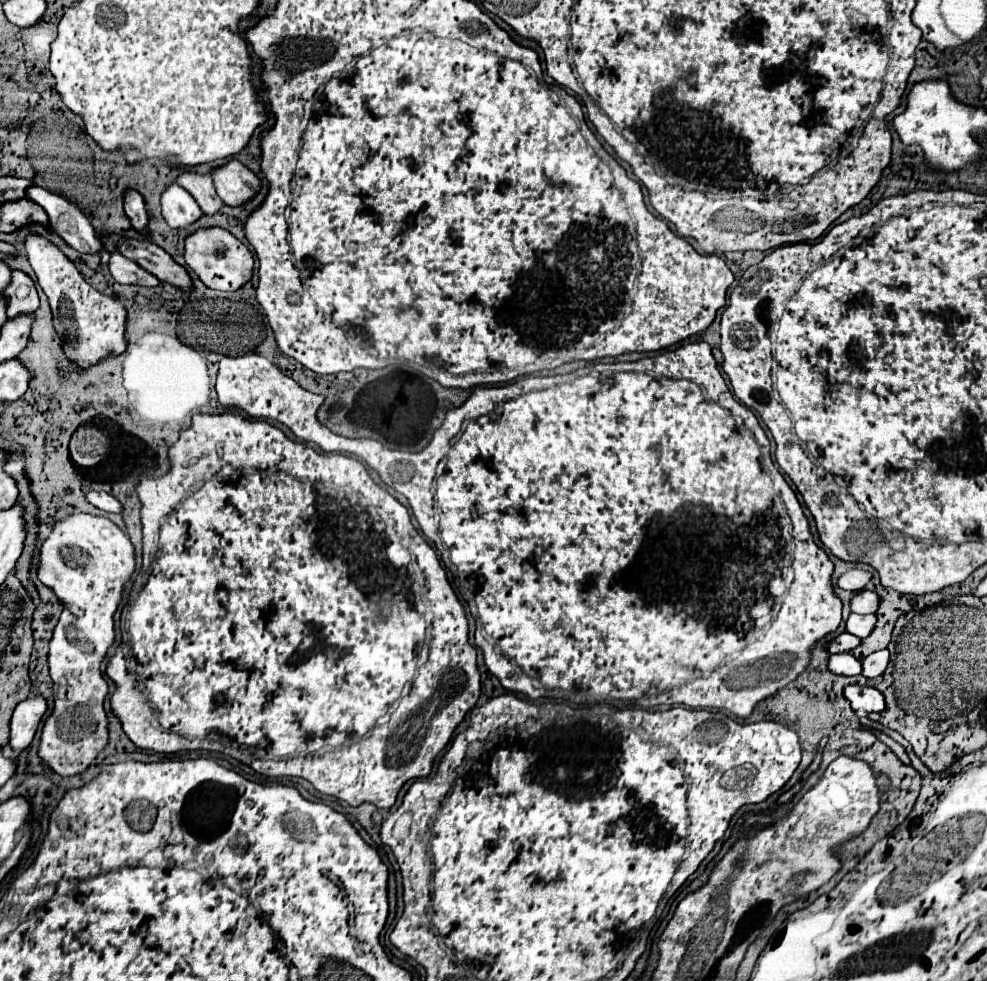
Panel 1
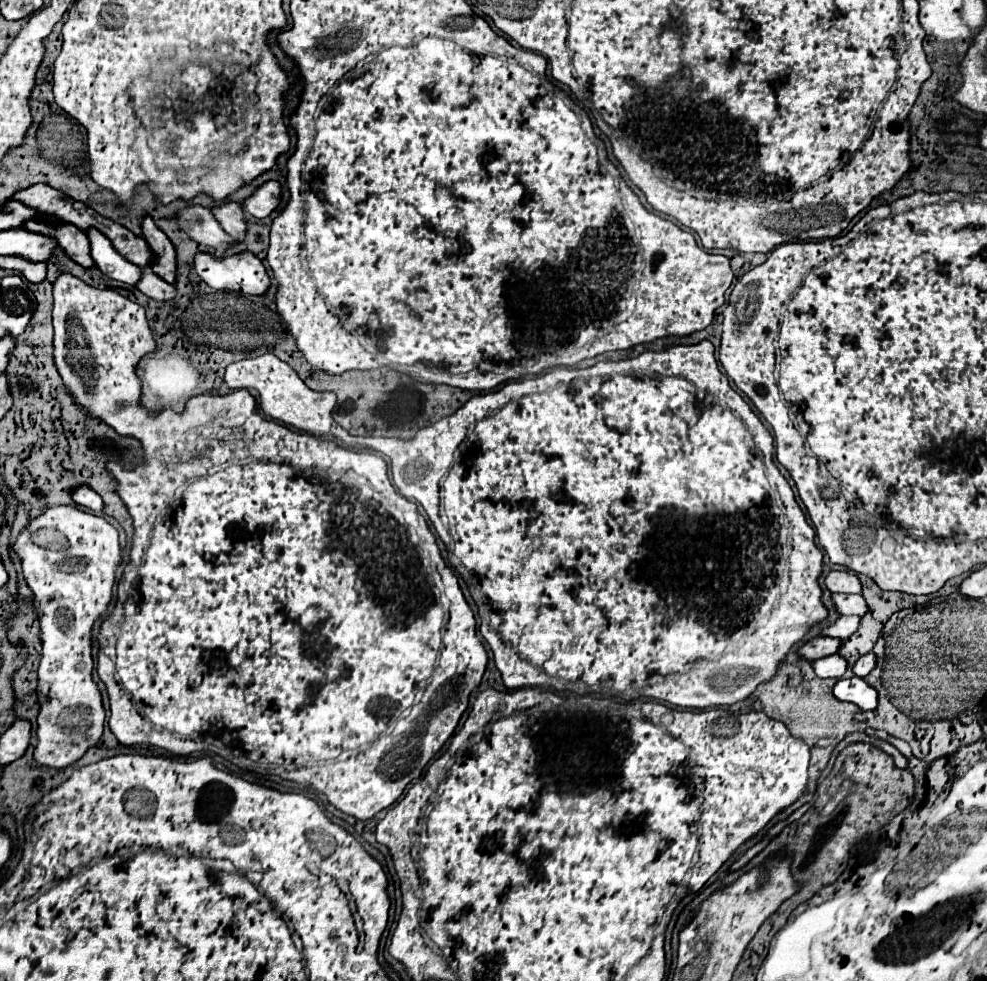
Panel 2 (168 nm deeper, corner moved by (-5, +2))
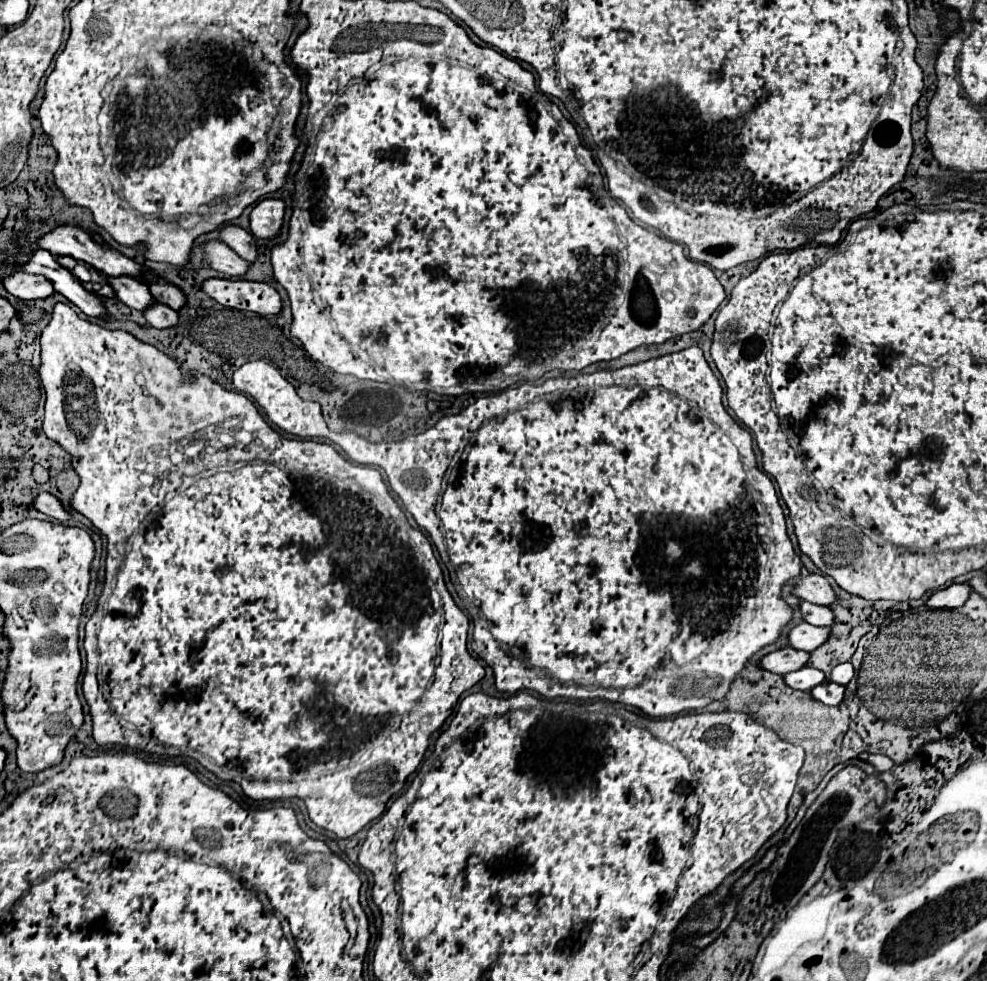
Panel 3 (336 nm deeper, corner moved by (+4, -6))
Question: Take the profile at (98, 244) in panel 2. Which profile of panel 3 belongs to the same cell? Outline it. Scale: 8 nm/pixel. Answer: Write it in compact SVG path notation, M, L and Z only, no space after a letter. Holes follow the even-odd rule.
M120 276L120 278L108 278L110 286L114 288L118 300L122 300L126 306L144 312L148 306L154 304L154 298L144 282L134 282L130 276Z

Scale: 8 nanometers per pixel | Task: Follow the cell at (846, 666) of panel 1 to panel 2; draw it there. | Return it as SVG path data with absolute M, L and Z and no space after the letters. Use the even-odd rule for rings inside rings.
M833 654L827 658L815 660L813 668L819 678L841 678L847 672L847 660L839 654Z

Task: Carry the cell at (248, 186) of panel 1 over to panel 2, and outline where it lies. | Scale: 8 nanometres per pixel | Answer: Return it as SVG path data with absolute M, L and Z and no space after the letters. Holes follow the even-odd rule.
M269 180L269 182L261 184L261 186L253 192L253 196L245 198L243 210L249 212L249 214L253 214L255 218L265 218L265 216L269 216L269 214L277 208L279 196L281 196L281 186L279 186L279 182Z

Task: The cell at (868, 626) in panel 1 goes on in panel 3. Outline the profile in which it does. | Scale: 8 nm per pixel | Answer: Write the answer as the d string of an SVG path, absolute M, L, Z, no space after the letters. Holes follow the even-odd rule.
M806 622L796 624L790 632L788 632L788 646L792 646L794 650L804 650L804 652L812 652L816 650L822 642L826 642L826 636L830 634L828 626L810 626Z

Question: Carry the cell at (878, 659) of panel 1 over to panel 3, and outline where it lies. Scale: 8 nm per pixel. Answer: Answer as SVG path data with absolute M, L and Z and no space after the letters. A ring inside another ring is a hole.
M844 662L844 664L836 664L836 666L832 668L828 680L832 680L832 682L844 686L844 684L848 684L848 682L852 680L852 676L854 676L854 668L852 668L852 664L850 664L850 662Z

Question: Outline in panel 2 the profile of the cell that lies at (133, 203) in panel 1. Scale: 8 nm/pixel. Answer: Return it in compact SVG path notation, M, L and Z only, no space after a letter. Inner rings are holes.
M143 216L141 230L143 230L143 238L147 240L147 244L151 246L155 254L155 262L151 264L151 270L155 270L163 280L173 284L175 282L175 248L171 240L165 236L165 232L161 232L155 226L151 216Z

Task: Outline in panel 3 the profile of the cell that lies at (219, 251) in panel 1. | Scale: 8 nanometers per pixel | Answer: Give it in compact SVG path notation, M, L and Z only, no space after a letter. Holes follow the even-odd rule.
M210 278L204 282L202 290L224 308L248 310L260 316L274 316L282 310L280 296L270 284Z

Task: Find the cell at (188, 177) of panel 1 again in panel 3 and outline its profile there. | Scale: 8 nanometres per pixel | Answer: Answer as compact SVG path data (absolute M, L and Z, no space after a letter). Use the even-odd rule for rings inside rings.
M224 226L220 230L222 242L226 242L236 254L240 254L244 260L254 262L258 258L258 246L250 232L242 230L240 226Z

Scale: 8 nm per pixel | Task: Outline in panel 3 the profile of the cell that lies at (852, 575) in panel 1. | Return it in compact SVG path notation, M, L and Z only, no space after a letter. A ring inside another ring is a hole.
M808 574L806 578L798 578L792 594L796 598L812 602L812 604L828 606L830 602L836 602L836 594L830 588L826 576L822 576L822 574Z

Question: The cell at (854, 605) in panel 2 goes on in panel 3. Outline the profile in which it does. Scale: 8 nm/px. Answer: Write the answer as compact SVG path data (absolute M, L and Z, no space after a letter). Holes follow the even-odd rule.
M800 602L800 612L802 612L802 620L814 626L828 626L830 622L834 622L834 614L830 614L830 608L826 606Z

